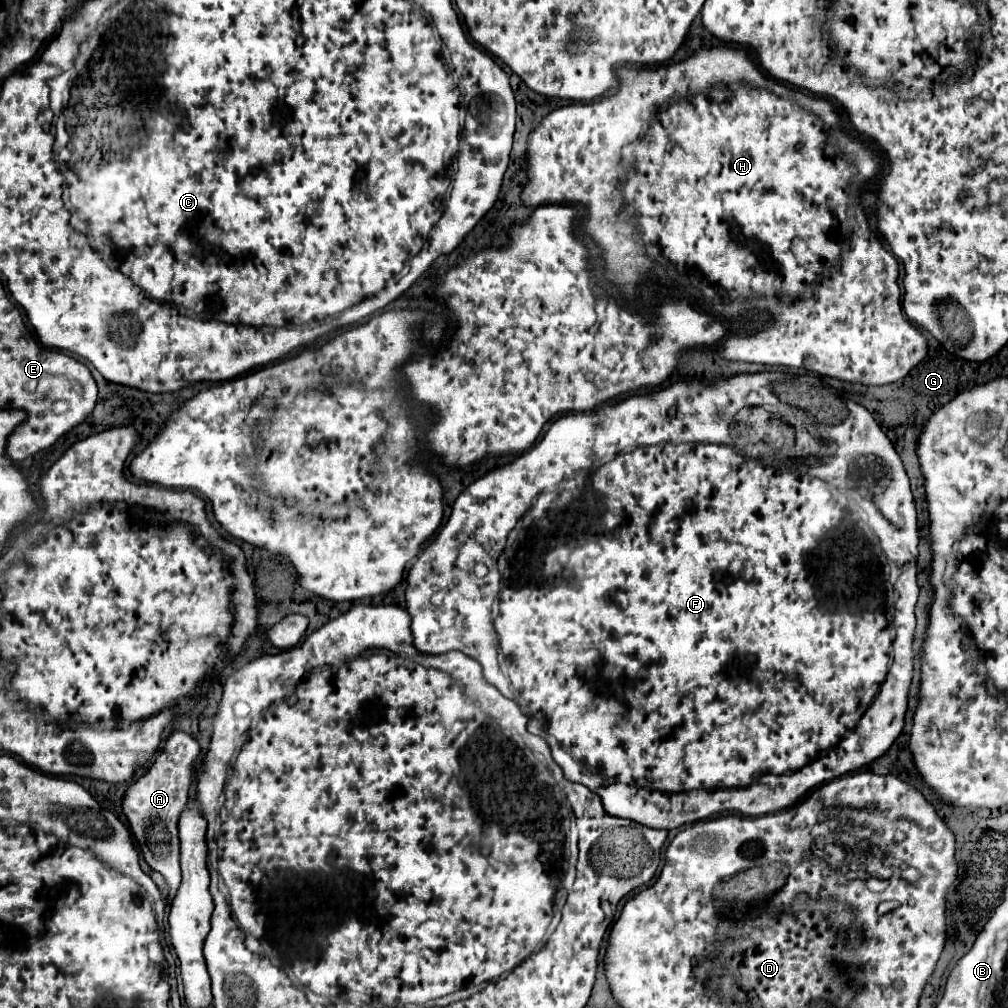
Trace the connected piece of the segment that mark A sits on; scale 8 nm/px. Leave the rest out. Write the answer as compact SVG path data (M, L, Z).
M172 731L168 741L164 743L162 753L158 753L154 765L148 769L144 777L140 777L136 783L132 783L124 795L122 809L130 821L132 833L136 841L142 847L144 861L158 873L164 875L168 883L168 901L172 901L178 893L178 887L182 883L180 875L180 843L178 843L178 833L176 833L176 823L178 815L184 809L188 801L188 791L190 785L194 783L196 775L196 763L200 759L200 743L192 739L184 731Z

